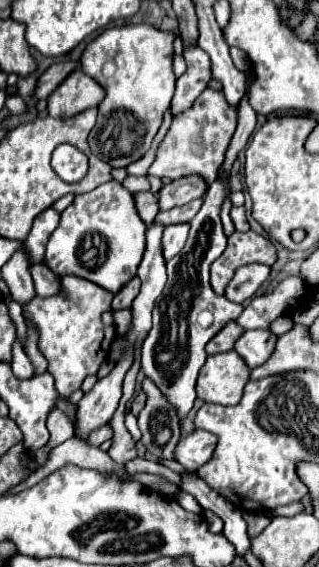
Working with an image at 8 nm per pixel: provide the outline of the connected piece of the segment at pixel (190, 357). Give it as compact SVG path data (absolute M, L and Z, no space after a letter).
M215 181L207 189L201 211L191 221L191 231L185 247L167 263L167 285L153 309L153 329L143 341L141 369L157 383L157 387L177 407L179 417L185 417L195 401L195 381L205 363L205 343L217 335L229 321L237 319L243 305L231 303L223 295L215 295L209 285L209 267L225 251L227 235L223 233L219 209L229 193L229 183Z

